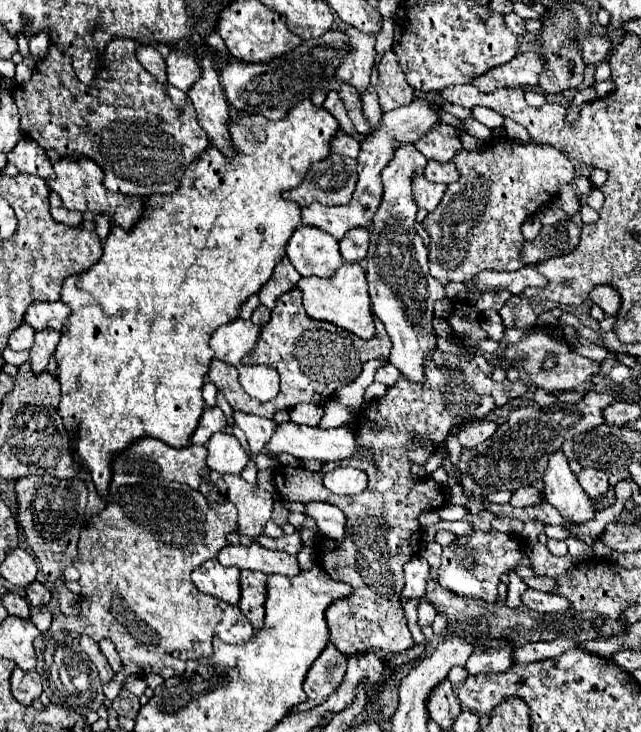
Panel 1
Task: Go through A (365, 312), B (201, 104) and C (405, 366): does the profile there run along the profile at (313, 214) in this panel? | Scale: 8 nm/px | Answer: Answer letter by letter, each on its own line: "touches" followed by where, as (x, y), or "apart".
A: apart
B: apart
C: touches (382, 181)

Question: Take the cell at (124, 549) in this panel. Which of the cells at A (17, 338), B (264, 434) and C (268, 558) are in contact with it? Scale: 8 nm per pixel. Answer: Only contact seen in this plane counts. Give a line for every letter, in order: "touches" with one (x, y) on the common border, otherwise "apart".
A: apart
B: apart
C: touches (220, 551)

